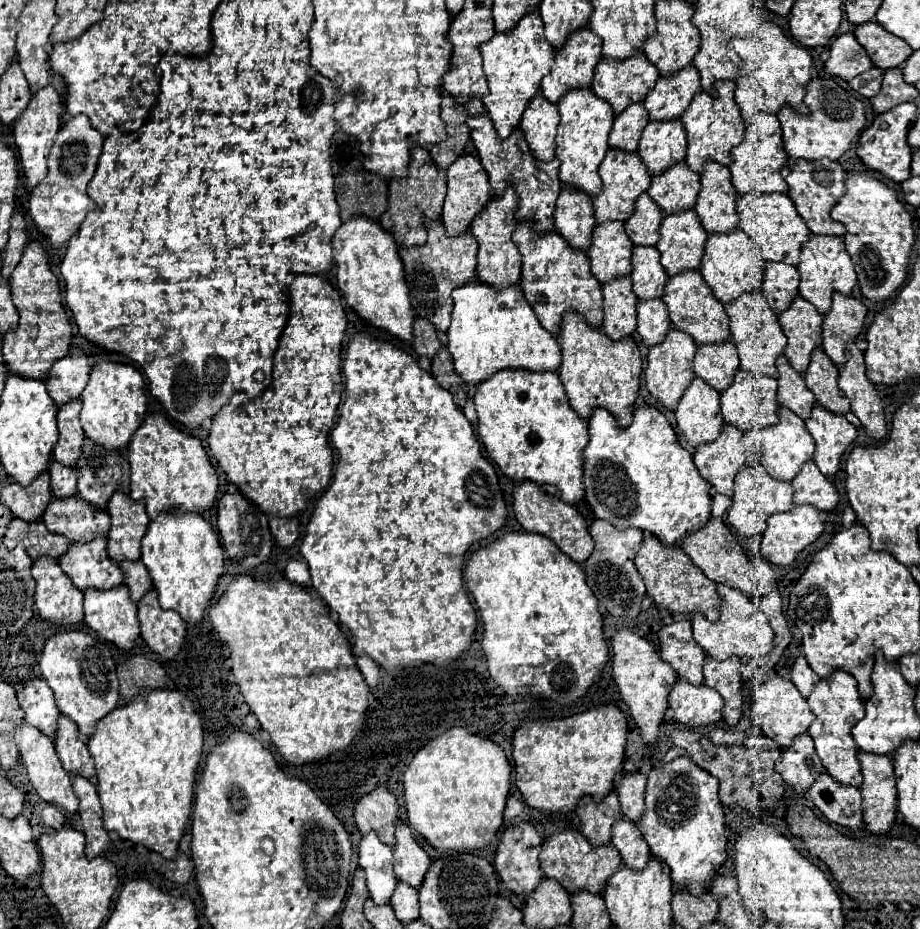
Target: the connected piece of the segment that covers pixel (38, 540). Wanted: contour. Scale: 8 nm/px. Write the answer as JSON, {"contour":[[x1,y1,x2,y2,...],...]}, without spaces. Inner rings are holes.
{"contour":[[13,517,11,523,7,525,7,533,3,537,3,543,7,549,13,549,19,541,23,541,27,553,33,559,37,559,41,555,49,555,53,559,59,559,69,549,69,539,65,539,65,535,49,533,41,521,25,523,25,521]]}

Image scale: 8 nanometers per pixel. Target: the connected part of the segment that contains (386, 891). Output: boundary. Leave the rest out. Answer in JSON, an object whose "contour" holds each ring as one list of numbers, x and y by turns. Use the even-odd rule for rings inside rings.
{"contour":[[367,833,359,843,359,865,367,873,367,889,377,905,389,903,397,877,393,873,393,851,375,833]]}

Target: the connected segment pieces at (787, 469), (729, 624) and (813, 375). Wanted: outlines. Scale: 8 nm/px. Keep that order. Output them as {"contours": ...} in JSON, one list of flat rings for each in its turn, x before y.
{"contours":[[[779,407,779,423,775,423,773,427,763,427,759,433,761,433,761,455,763,455,761,461,765,469,777,479,791,481,799,473,801,465,813,457,815,451,813,437,809,435,803,419,799,415,793,415,793,411,789,411,787,407]],[[723,583,717,585,717,593,721,597,721,617,717,621,709,621,697,613,691,615,693,623,693,637,695,641,715,659,723,661,731,655,737,655,741,659,751,659,751,657,763,657,771,651,773,647,773,629,767,623,765,613,759,609,759,605,745,595,743,591,729,589]],[[815,347,811,363,803,373,803,379,807,387,813,391,817,403,821,403,825,409,833,413,843,415,849,411,849,399,837,387,837,373,839,371,835,363,829,359,829,355,821,347]]]}

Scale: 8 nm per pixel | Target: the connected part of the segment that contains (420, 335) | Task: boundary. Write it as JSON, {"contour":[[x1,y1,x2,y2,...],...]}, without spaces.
{"contour":[[417,317,413,323,413,347,417,355,425,355,425,357,433,357,441,347,435,327,429,325,423,317]]}

